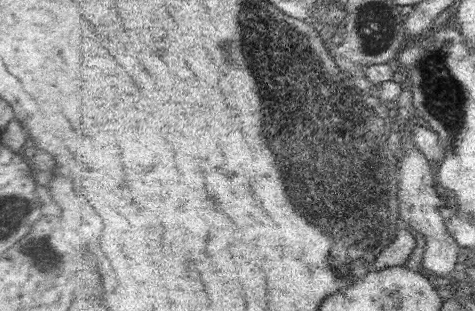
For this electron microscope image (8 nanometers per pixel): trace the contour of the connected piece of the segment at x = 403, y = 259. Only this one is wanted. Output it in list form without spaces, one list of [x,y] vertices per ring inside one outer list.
[[[401,225],[397,239],[377,258],[375,268],[382,271],[390,267],[406,266],[416,248],[416,236],[408,230],[408,226]]]

